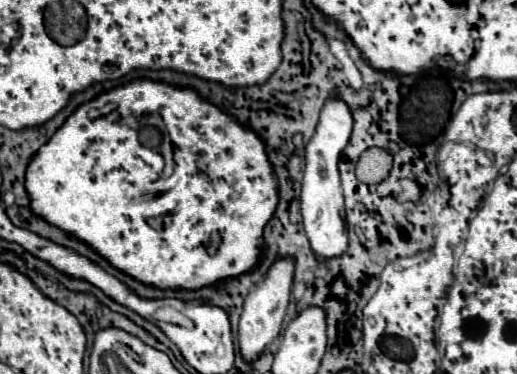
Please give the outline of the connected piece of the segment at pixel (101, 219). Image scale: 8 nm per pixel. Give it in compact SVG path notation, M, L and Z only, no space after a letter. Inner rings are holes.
M137 79L135 83L127 83L123 87L117 87L113 91L101 93L99 97L95 97L89 103L83 103L67 121L65 125L53 135L53 139L49 143L45 143L39 149L39 155L35 155L35 159L31 159L31 167L27 167L27 193L31 195L31 209L43 217L47 223L55 223L55 227L59 227L61 231L71 231L71 235L79 235L79 239L83 239L85 243L91 243L91 247L95 247L95 251L109 259L109 263L113 267L117 267L119 271L135 277L137 281L145 283L145 285L155 285L159 289L201 289L205 285L213 285L225 277L237 277L241 273L247 273L251 269L257 267L259 263L259 243L263 243L263 227L267 225L267 219L273 217L275 207L277 207L277 177L273 173L271 163L267 161L265 155L265 145L263 141L249 129L241 127L235 119L231 119L229 115L225 115L223 111L219 111L215 105L199 99L199 95L195 95L195 91L187 91L187 89L179 89L167 83L155 83L149 79ZM147 113L159 113L163 127L151 127L151 125L141 125L141 127L129 127L123 119L123 115L147 115ZM163 141L171 143L173 149L173 173L169 177L163 175L165 169L165 157L161 153L161 145ZM159 215L165 215L163 219L163 229L155 231L153 227L149 227L147 219L155 219ZM217 231L219 233L219 245L215 249L213 255L207 253L205 243L211 237L211 233Z

